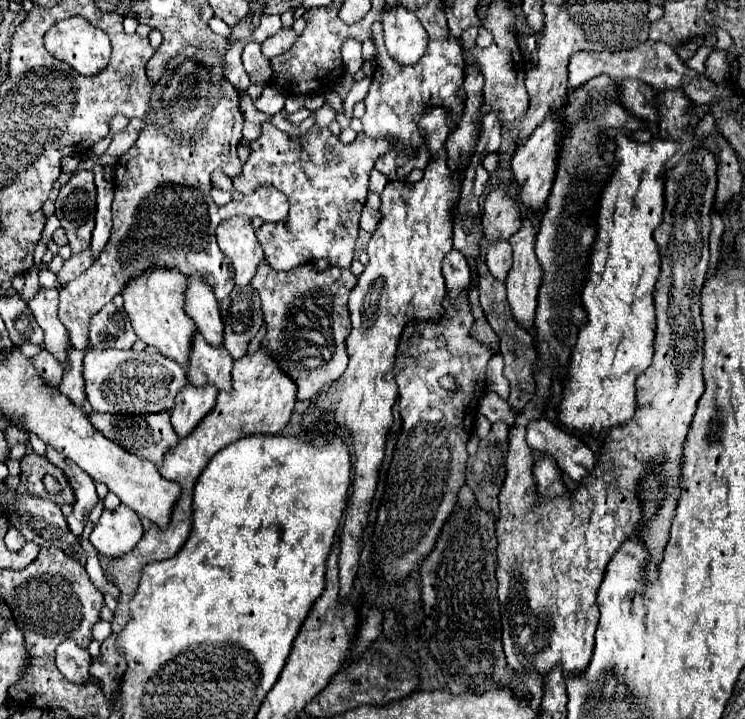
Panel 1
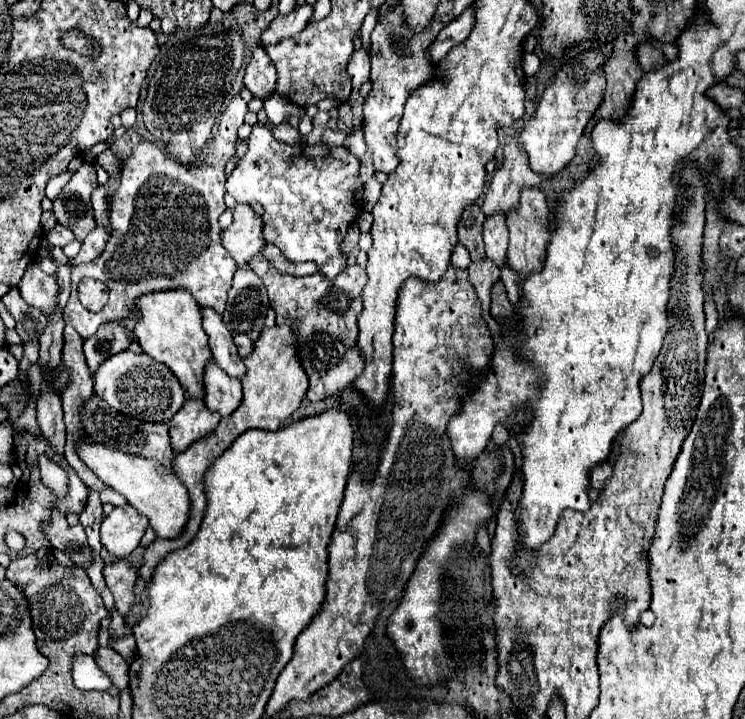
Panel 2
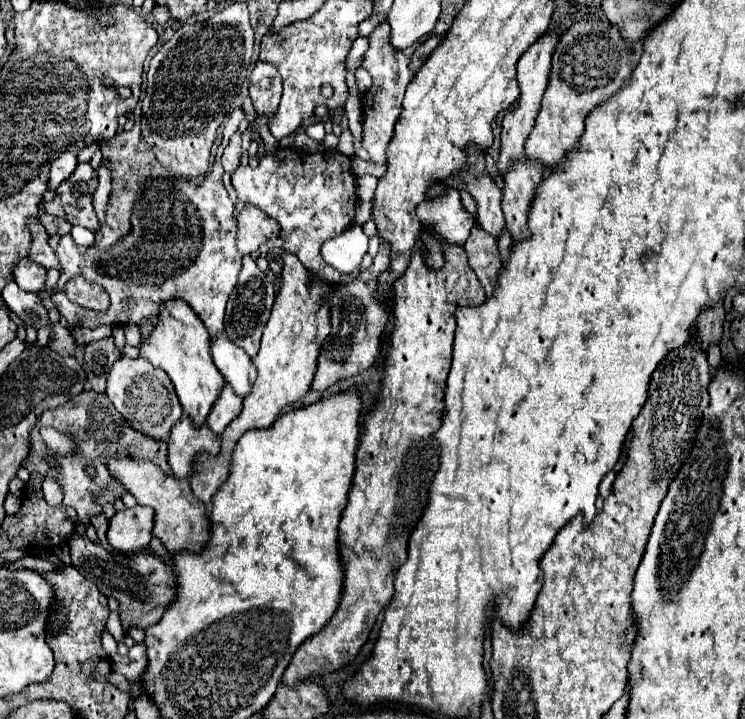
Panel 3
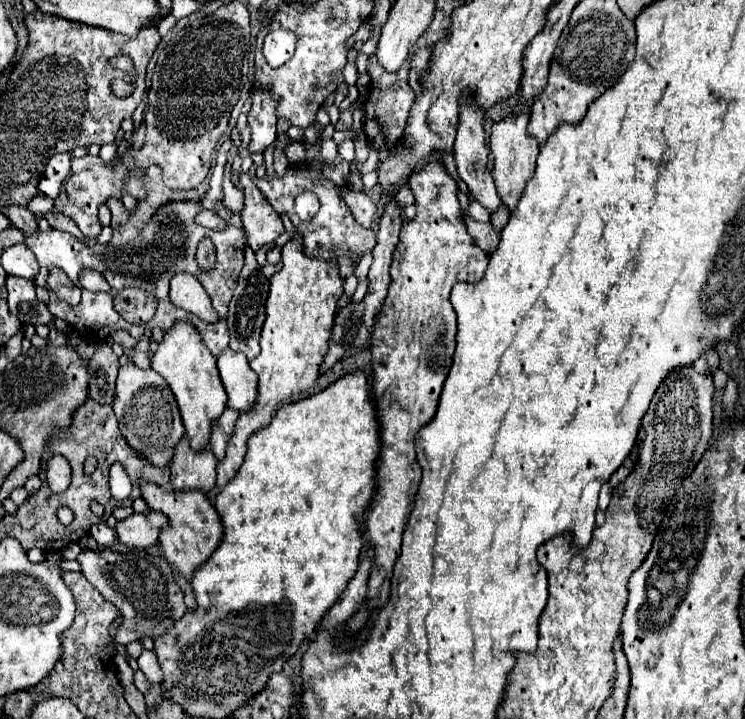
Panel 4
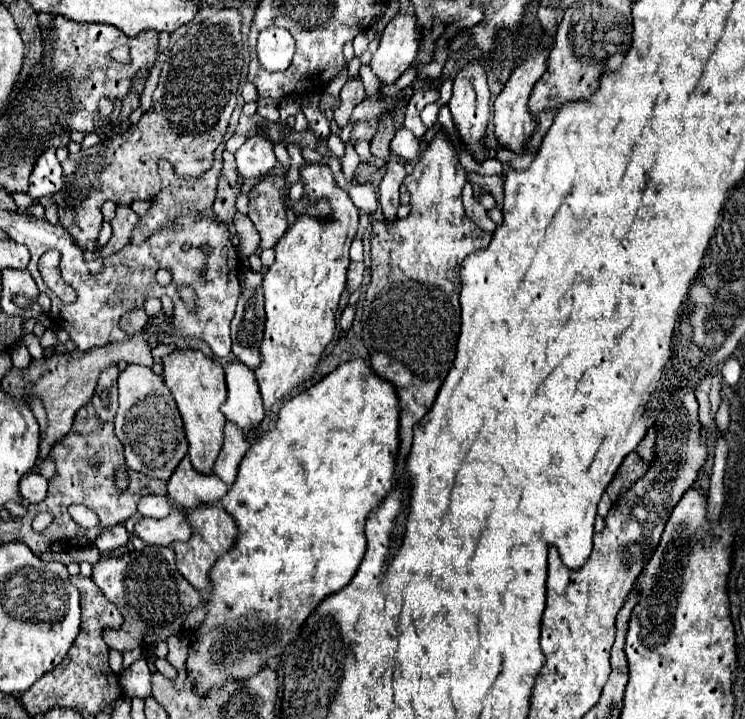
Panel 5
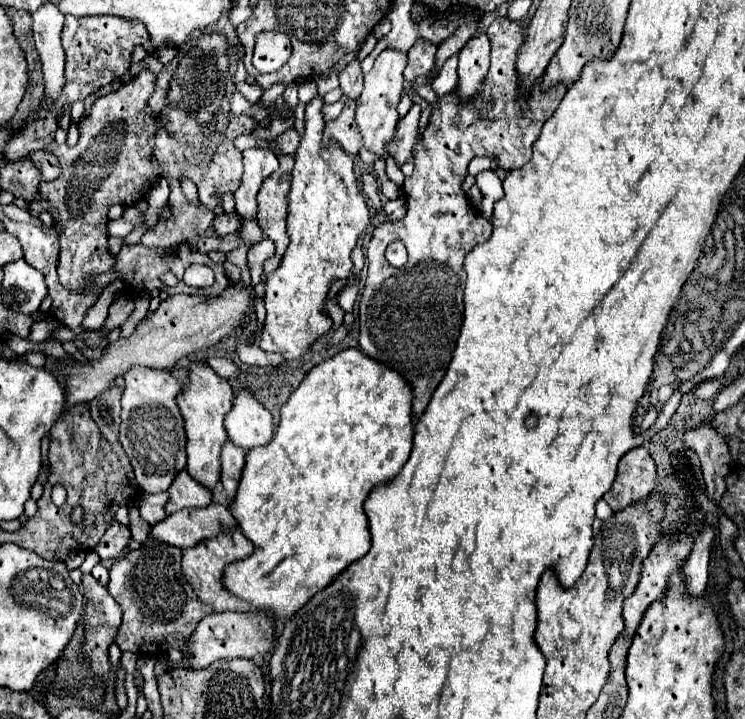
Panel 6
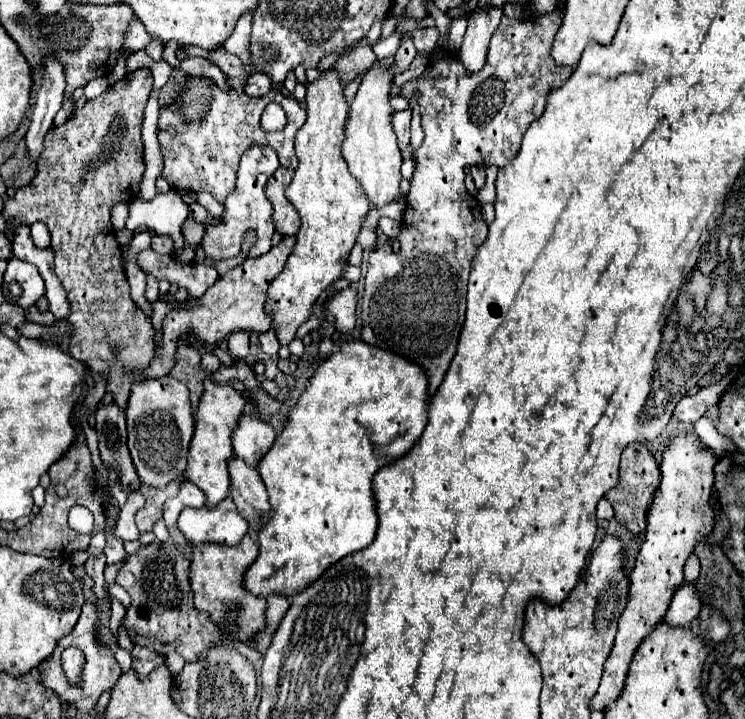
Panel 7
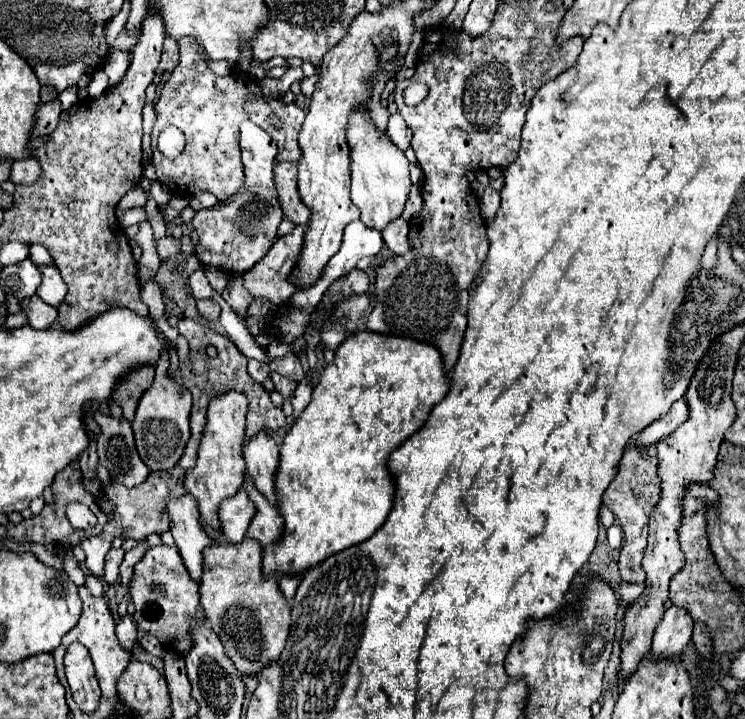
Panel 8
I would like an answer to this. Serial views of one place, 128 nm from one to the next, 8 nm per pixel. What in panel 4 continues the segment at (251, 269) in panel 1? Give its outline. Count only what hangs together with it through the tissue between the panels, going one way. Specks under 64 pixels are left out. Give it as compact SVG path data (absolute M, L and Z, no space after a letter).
M248 172L240 174L240 182L244 186L242 222L248 232L248 246L258 252L262 246L272 244L284 232L284 224L272 204L264 200L264 194L258 192Z

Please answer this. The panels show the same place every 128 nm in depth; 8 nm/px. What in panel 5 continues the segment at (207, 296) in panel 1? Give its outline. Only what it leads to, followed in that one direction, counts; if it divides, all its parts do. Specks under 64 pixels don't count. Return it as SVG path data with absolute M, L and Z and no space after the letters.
M232 362L226 366L226 384L228 400L222 404L222 414L228 422L236 424L244 436L248 436L258 430L264 420L256 376L250 368L244 368L244 364Z

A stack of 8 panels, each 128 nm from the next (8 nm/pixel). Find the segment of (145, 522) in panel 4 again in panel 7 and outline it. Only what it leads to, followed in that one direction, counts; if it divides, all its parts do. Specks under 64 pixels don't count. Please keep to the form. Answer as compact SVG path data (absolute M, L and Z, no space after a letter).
M226 498L212 510L186 508L178 518L178 528L192 544L216 542L236 546L248 532L248 520L238 512L234 500Z

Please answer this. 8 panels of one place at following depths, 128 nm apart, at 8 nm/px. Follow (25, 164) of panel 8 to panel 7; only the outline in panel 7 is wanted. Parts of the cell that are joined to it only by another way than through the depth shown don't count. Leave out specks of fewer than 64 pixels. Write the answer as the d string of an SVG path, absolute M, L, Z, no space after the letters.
M48 60L44 68L44 80L40 90L36 92L36 104L32 108L32 124L26 132L26 148L28 148L28 160L38 162L44 150L44 136L52 128L54 116L62 106L64 100L64 72L58 64L58 60Z

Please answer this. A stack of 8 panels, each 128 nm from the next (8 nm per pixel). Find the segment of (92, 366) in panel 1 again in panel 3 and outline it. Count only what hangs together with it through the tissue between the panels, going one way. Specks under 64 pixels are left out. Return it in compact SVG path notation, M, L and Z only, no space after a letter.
M120 358L108 376L108 388L106 396L112 400L114 408L124 416L124 420L134 428L136 432L150 436L154 440L166 440L172 426L182 416L182 406L178 402L178 396L174 392L174 386L168 378L168 374L160 368L154 368L144 358Z

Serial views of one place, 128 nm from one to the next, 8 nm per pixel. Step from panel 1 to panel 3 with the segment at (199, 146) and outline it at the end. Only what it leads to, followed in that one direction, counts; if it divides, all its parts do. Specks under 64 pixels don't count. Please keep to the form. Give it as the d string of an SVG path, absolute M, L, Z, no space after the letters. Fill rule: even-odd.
M236 108L226 126L224 126L224 134L222 134L222 144L218 146L216 152L216 160L214 160L214 168L212 172L208 172L206 180L202 184L192 184L192 182L182 182L182 180L156 180L152 182L146 190L144 196L136 202L134 212L132 212L132 234L128 234L126 238L118 240L112 248L86 248L86 246L78 246L70 234L64 234L60 238L60 244L56 248L56 258L60 260L60 278L56 284L54 294L50 296L50 300L58 306L60 314L72 324L72 326L82 326L82 328L98 328L98 326L112 326L112 324L138 324L142 318L154 318L160 312L160 306L168 300L184 300L188 302L188 306L200 316L200 320L204 322L206 330L210 332L212 338L216 338L218 334L224 332L224 308L228 302L228 296L232 292L232 288L238 282L238 274L242 270L242 254L236 250L236 218L234 218L234 206L228 198L228 192L222 184L222 174L224 168L220 164L220 156L222 150L226 148L230 136L238 130L238 124L244 120L244 112L242 108ZM74 276L82 276L94 284L100 284L108 296L110 296L110 308L108 310L88 310L88 308L80 308L76 304L72 304L66 296L64 296L64 284L74 278ZM132 298L134 304L128 304L126 300Z

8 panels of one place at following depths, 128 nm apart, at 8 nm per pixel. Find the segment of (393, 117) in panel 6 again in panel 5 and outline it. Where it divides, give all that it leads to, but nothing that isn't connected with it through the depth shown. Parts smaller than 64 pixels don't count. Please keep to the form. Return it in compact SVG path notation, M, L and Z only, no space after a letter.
M398 12L384 28L378 50L372 56L372 72L380 80L382 88L392 86L402 72L414 62L418 54L418 44L414 36L416 18Z

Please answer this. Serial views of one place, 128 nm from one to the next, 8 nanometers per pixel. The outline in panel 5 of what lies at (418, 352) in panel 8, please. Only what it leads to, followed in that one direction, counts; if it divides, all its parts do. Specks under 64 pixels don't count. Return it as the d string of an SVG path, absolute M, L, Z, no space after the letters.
M352 358L352 360L336 366L330 374L326 374L322 380L318 380L314 386L306 388L298 396L290 398L280 408L276 428L262 434L260 438L256 438L252 442L250 450L246 452L246 456L240 462L236 482L232 484L230 492L220 500L224 510L238 524L238 540L236 540L234 548L230 552L226 552L224 556L220 556L218 564L210 570L210 578L214 582L214 592L208 600L208 610L206 610L208 616L194 630L192 646L188 650L188 662L186 662L188 674L194 676L196 692L204 694L204 692L208 692L208 688L212 688L212 684L224 684L224 676L234 676L236 680L242 680L244 676L258 672L266 664L268 658L282 654L284 646L288 646L296 638L296 630L300 630L300 624L304 624L304 620L310 616L312 608L316 608L316 604L324 596L344 588L348 584L348 580L352 580L352 576L354 576L356 568L360 566L360 560L366 552L366 534L364 534L366 516L394 488L398 448L400 448L400 404L398 404L396 388L394 388L394 384L390 384L388 380L384 380L376 372L372 372L370 366L362 358Z

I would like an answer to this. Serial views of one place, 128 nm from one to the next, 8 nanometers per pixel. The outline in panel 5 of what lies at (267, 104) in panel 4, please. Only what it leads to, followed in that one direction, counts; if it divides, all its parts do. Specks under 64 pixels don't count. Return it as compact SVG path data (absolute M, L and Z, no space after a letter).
M260 128L238 148L236 162L244 180L262 178L276 166L276 156L272 152L272 142L266 136L266 128Z

